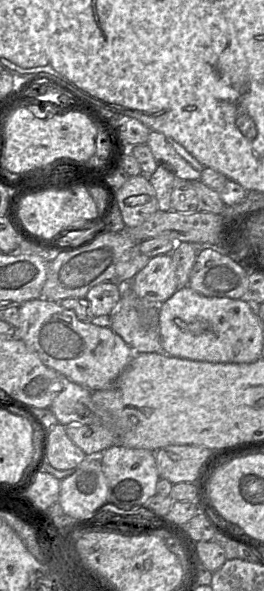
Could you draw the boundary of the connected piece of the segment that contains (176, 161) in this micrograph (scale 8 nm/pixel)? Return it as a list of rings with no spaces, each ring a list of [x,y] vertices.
[[[150,131],[146,144],[157,164],[170,171],[177,179],[200,181],[205,167],[181,144],[157,131]]]

